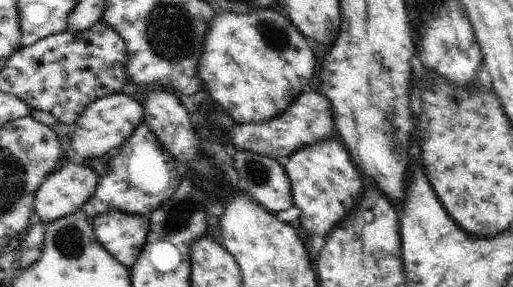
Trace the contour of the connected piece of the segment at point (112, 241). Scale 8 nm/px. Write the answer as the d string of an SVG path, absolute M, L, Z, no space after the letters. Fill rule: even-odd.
M108 210L93 219L96 240L128 270L136 264L150 232L150 217Z

